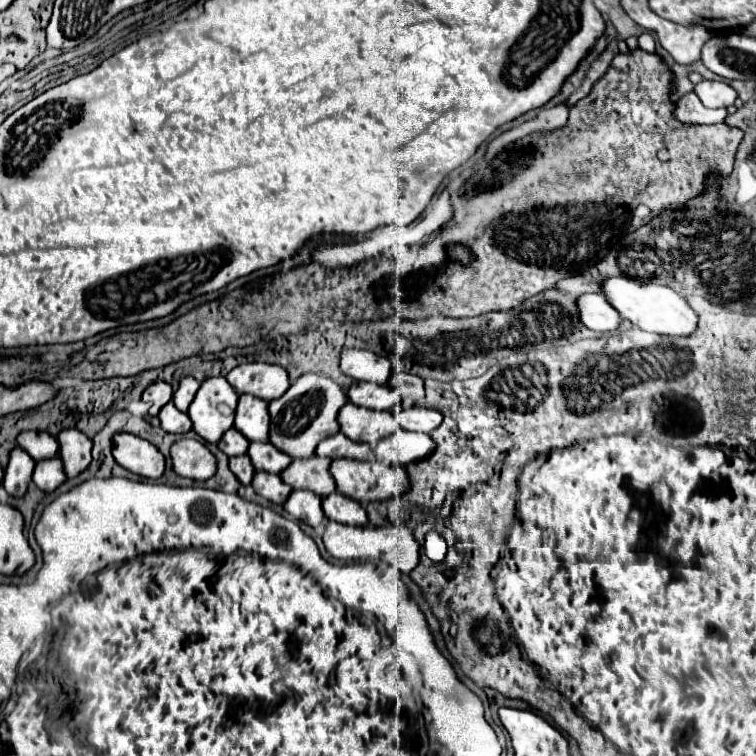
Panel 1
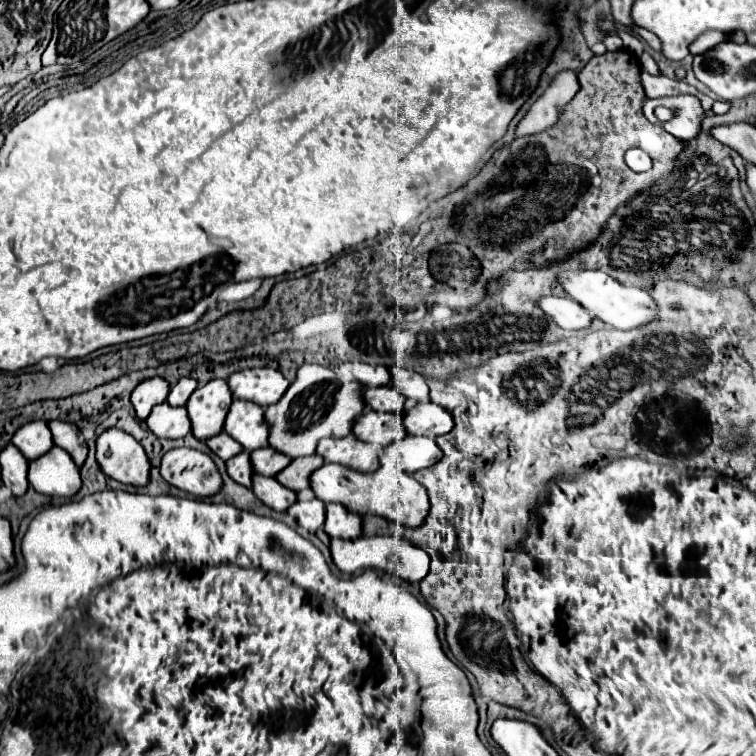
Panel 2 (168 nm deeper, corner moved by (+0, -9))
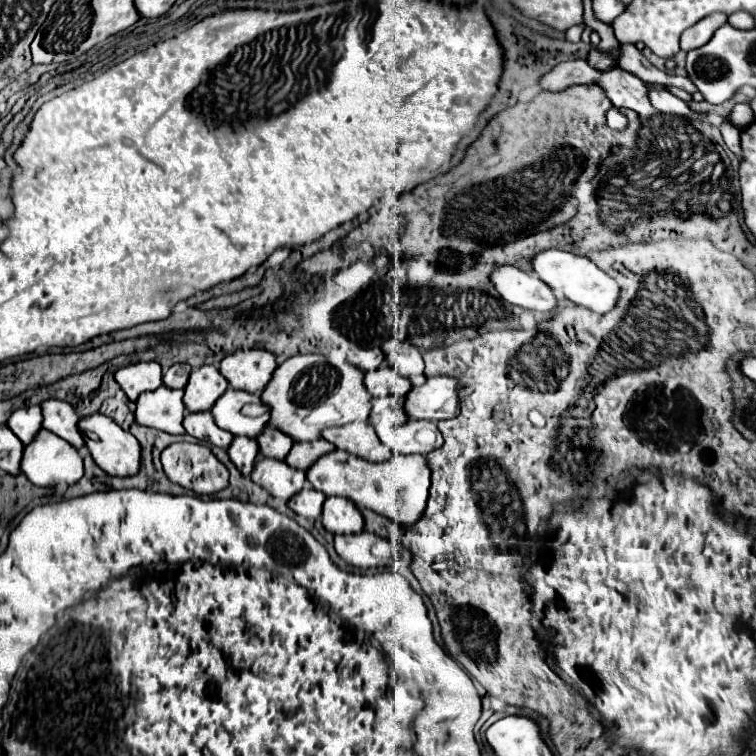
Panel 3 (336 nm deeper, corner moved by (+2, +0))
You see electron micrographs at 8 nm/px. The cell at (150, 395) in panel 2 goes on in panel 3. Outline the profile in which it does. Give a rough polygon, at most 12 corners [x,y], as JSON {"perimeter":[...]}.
{"perimeter":[[156,361],[122,367],[114,377],[130,401],[162,385]]}

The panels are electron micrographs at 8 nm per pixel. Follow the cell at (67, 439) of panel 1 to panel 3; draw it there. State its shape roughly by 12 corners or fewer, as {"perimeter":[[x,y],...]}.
{"perimeter":[[60,399],[40,403],[44,427],[80,449],[78,413]]}

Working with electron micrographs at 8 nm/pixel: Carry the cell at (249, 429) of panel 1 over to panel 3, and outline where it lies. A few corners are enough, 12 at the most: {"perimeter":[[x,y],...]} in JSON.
{"perimeter":[[228,389],[212,407],[216,425],[232,435],[258,437],[270,413],[246,417],[260,397]]}

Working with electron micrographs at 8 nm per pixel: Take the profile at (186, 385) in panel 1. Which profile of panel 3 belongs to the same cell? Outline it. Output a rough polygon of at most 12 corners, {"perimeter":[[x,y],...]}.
{"perimeter":[[176,363],[164,373],[164,385],[184,389],[192,367]]}

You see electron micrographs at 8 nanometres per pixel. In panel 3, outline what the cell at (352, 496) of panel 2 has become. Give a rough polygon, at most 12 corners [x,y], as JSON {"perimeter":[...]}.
{"perimeter":[[336,449],[306,471],[314,489],[400,525],[422,517],[422,455],[372,463]]}

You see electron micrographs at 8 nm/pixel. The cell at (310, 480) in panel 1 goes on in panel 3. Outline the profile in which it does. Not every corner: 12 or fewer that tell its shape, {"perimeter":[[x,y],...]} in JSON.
{"perimeter":[[326,439],[294,443],[286,463],[306,471],[336,447]]}

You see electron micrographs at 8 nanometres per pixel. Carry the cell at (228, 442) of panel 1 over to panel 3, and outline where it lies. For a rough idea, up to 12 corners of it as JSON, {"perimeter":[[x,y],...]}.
{"perimeter":[[210,411],[186,413],[188,435],[226,449],[232,435],[222,431]]}

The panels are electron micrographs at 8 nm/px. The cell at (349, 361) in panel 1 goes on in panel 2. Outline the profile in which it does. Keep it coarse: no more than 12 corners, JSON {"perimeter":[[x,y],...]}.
{"perimeter":[[360,364],[356,380],[362,386],[384,386],[390,382],[386,366]]}

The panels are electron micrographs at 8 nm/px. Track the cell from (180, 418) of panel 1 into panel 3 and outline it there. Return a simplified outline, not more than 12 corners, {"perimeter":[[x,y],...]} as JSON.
{"perimeter":[[182,389],[140,393],[138,425],[182,435]]}

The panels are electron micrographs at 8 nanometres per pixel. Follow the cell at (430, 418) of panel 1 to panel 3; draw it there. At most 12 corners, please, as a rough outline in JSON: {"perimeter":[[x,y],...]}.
{"perimeter":[[428,377],[406,395],[410,419],[460,413],[460,383]]}

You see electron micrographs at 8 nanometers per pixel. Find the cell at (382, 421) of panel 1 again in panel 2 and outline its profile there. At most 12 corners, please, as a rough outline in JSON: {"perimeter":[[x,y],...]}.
{"perimeter":[[364,410],[352,434],[388,446],[408,432],[400,414]]}

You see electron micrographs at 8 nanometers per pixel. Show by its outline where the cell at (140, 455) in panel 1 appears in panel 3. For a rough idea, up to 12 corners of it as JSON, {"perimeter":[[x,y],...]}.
{"perimeter":[[102,413],[78,429],[108,475],[136,475],[140,443]]}

